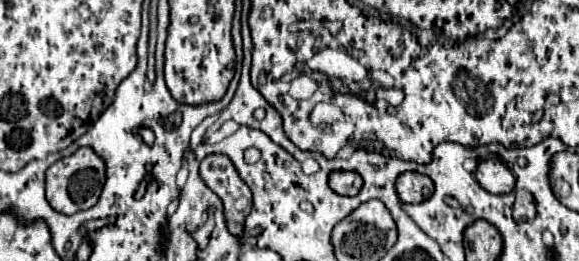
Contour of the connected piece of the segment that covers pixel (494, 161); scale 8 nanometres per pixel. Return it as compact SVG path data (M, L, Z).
M488 155L478 163L474 177L488 193L510 193L516 183L512 171L494 155Z

